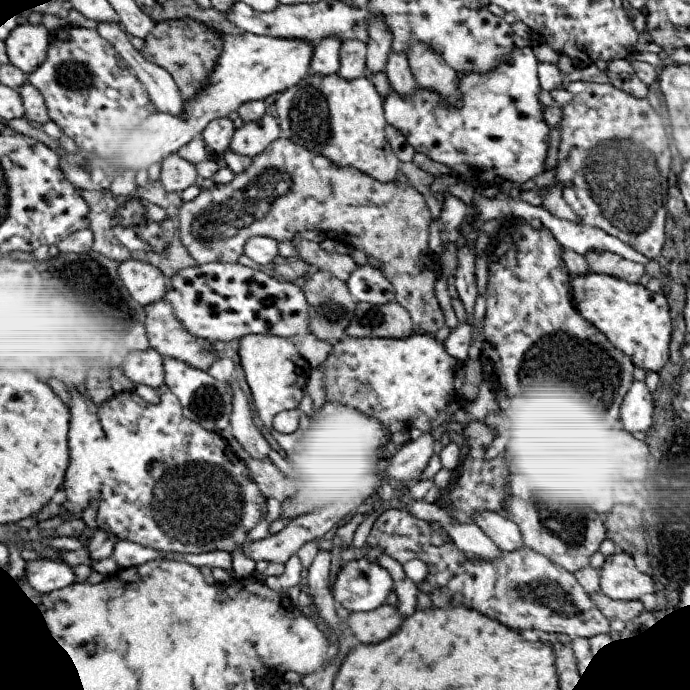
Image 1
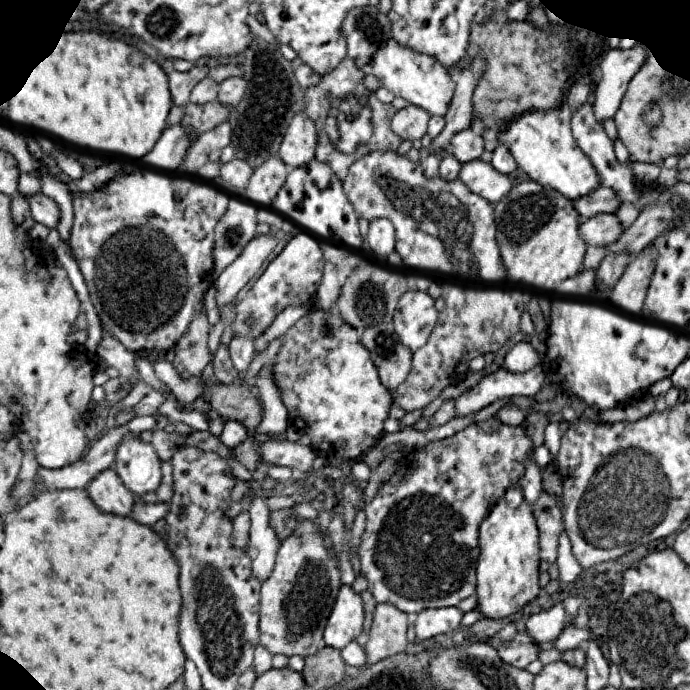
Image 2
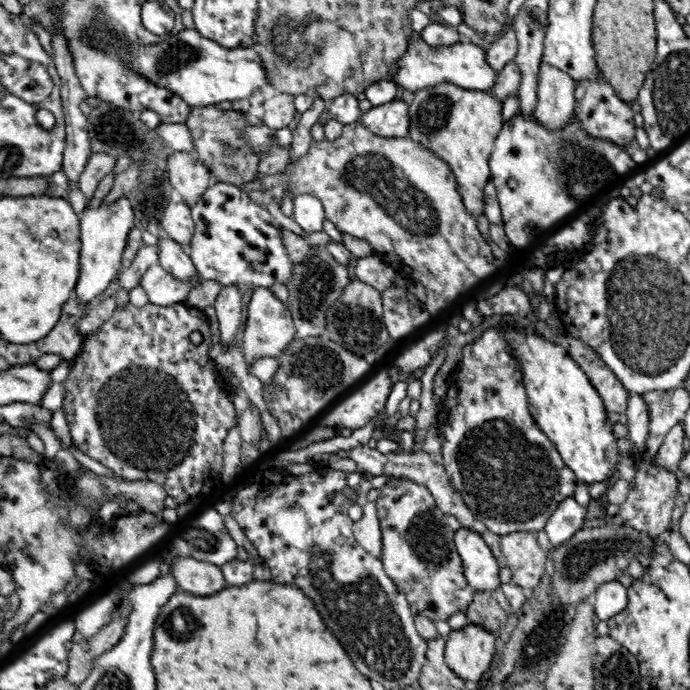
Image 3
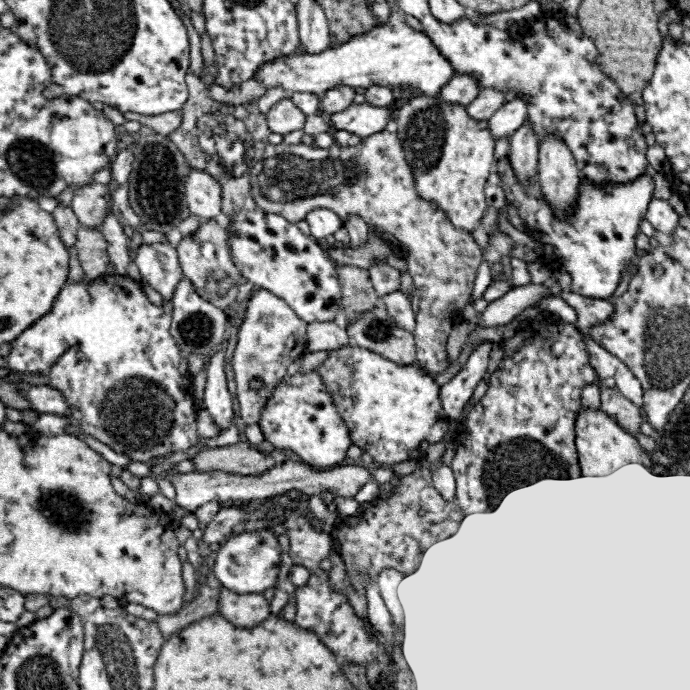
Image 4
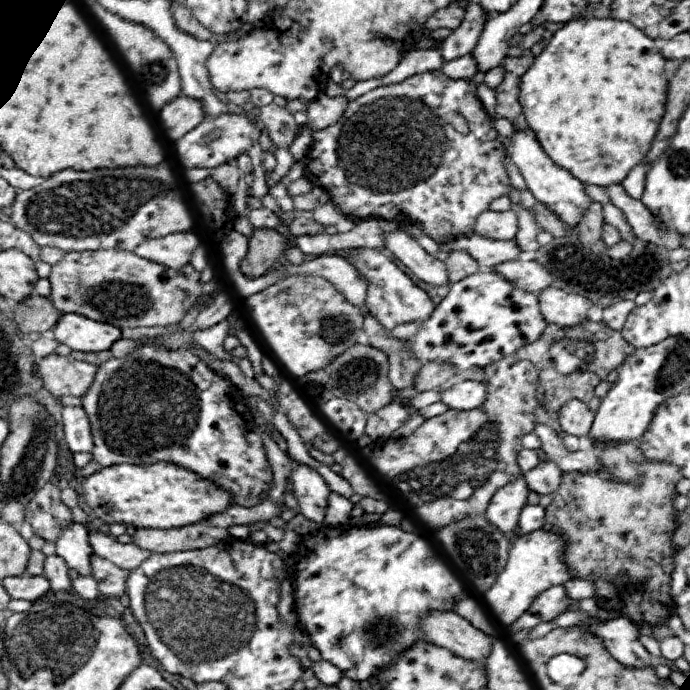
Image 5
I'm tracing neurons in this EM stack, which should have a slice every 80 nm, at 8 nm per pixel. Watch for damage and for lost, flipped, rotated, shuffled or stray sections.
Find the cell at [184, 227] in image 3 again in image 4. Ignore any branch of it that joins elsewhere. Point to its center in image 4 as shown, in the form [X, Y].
[214, 277]

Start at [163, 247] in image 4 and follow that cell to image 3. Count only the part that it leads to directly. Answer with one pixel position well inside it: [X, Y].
[163, 289]

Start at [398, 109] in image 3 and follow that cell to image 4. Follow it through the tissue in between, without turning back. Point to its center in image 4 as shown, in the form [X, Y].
[364, 119]

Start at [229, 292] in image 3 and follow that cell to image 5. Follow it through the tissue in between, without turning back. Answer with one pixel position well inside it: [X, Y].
[429, 268]

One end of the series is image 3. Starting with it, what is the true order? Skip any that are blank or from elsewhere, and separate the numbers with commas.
3, 5, 2, 1, 4

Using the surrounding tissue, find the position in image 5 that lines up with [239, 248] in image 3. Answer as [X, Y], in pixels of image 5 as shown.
[482, 312]

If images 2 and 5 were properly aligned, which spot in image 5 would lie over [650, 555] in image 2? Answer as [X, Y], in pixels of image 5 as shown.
[136, 642]

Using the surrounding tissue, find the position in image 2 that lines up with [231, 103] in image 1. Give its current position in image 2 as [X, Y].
[499, 140]

